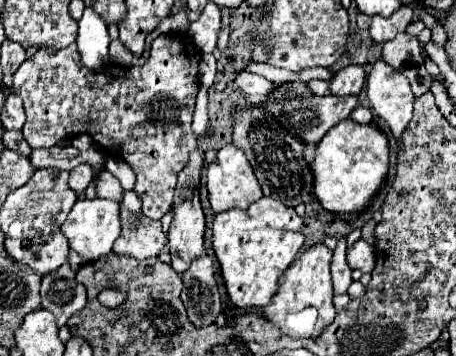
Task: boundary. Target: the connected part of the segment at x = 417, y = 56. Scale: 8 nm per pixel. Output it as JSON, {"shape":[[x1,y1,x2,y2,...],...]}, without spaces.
{"shape":[[400,33,392,41,386,41,382,45,382,59,408,77,414,95,430,89,432,75,424,69,424,55,416,37]]}

